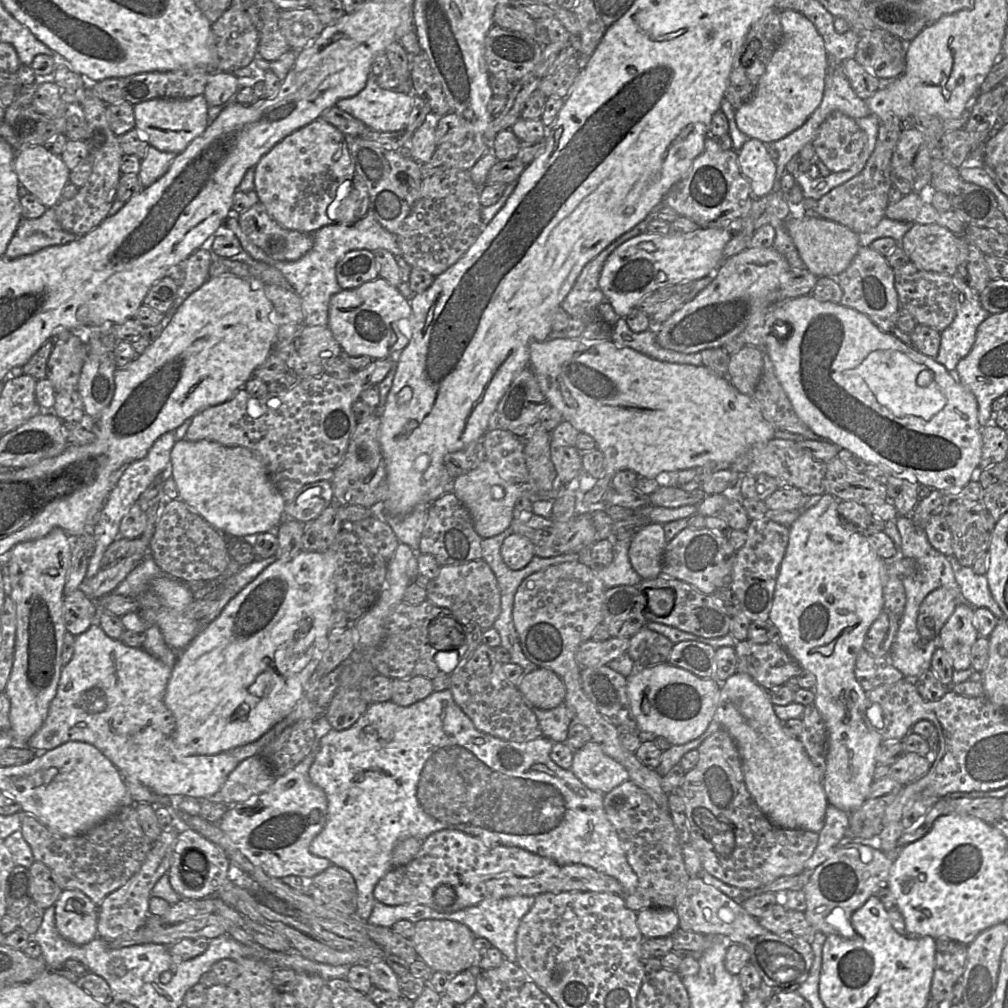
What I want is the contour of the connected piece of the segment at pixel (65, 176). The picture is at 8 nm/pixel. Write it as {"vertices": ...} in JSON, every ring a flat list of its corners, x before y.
{"vertices":[[36,145,18,150,14,159,14,169,20,184,47,208,62,199,63,188,69,183,70,170,60,155,51,153,44,145]]}

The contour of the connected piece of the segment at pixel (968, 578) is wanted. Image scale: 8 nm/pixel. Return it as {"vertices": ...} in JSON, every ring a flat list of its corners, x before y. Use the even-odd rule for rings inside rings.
{"vertices":[[954,556,947,558,965,602,973,608,984,607,989,609,997,619,1006,619,1004,612,989,590,986,576,977,574,972,567,961,565]]}

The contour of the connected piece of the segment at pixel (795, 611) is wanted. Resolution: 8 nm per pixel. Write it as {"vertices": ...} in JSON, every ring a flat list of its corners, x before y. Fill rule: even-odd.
{"vertices":[[829,493,822,494,819,502,815,505,802,510,801,515,789,527,788,546,785,551,784,558,780,564,772,607,769,613,769,621,774,624,780,631,782,646,796,660,803,670,810,671,816,677,814,687,815,700,813,705,818,709,821,717,824,720,828,734,828,749,826,755,826,771,823,778,823,787,829,804,836,808,851,813,859,809,867,799,872,783,874,782,874,771,877,767,876,754,884,740,881,735,873,730,869,730,864,721,864,711,866,710,866,692,857,682,854,675,854,667,858,654,863,650,865,636,884,608,883,587,887,582,888,575,911,576,917,571,917,562,911,558,902,556,894,557,893,559,881,559,874,549,870,546,867,539,859,532,845,528,839,521,837,506,840,500,836,499]]}

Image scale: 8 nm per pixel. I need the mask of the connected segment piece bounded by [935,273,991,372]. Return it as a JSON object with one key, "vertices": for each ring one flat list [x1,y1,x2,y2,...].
{"vertices":[[958,273,952,276,954,286,960,291,956,315,952,323,941,332,937,362,949,372,955,371,958,362,971,351,978,326,991,314,985,310,974,291]]}

